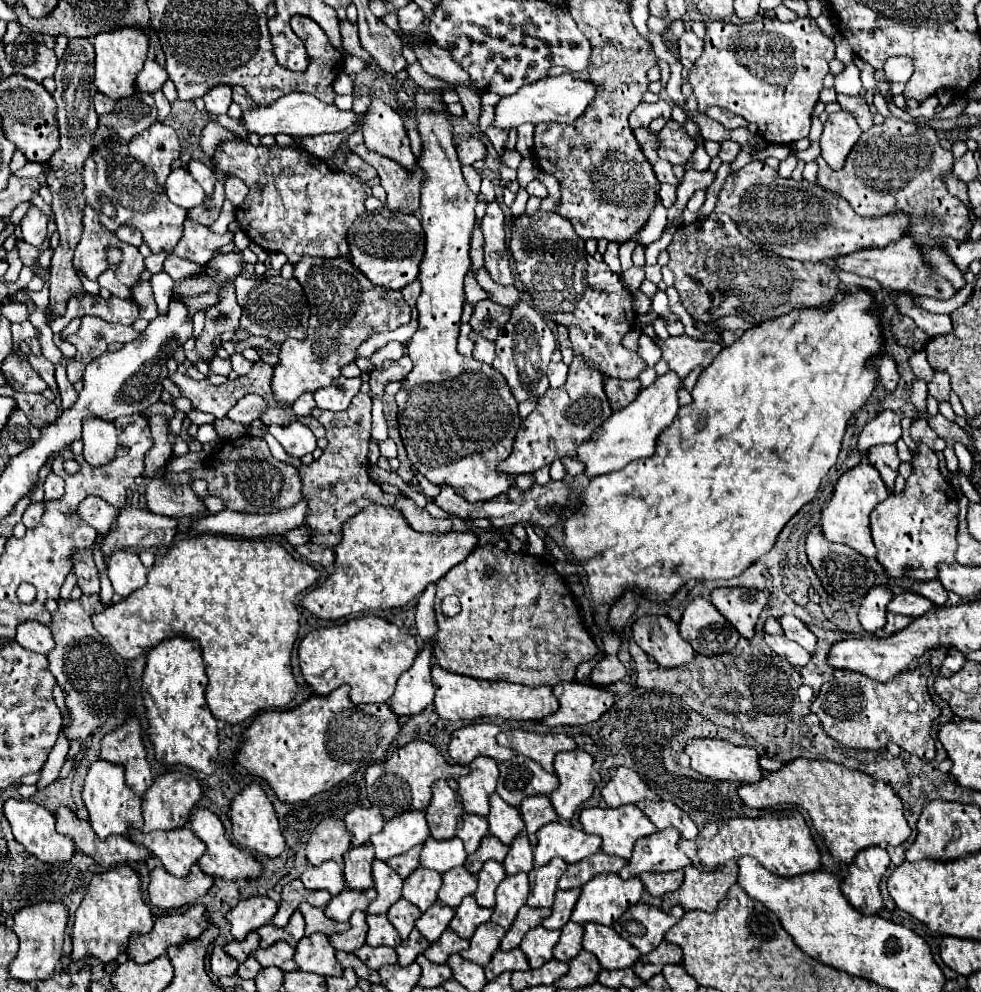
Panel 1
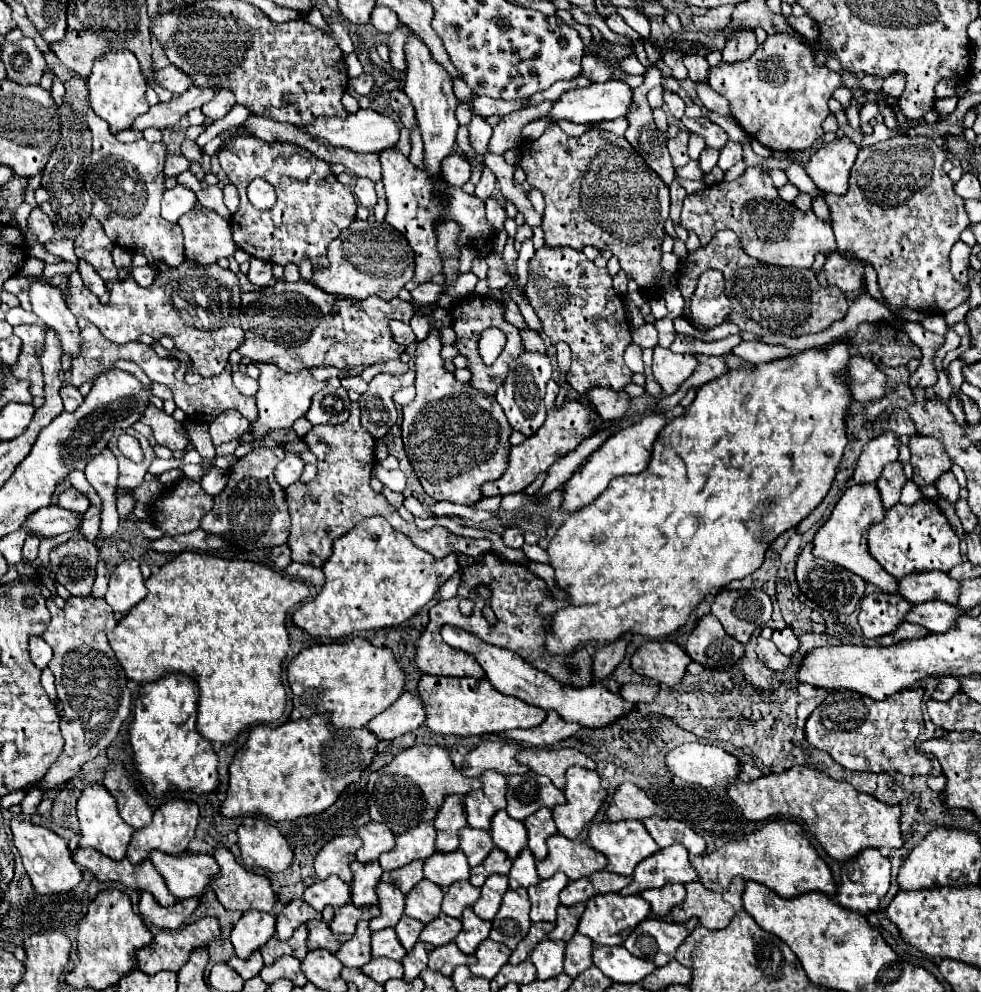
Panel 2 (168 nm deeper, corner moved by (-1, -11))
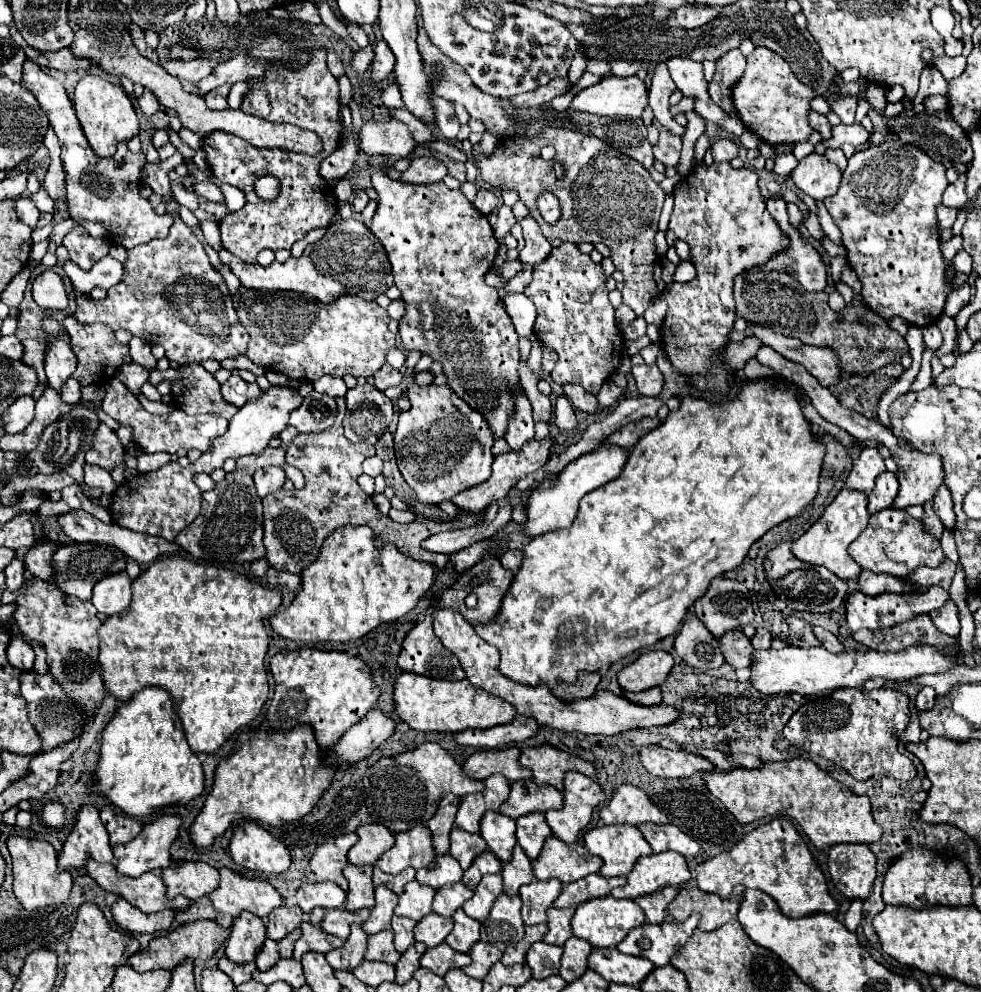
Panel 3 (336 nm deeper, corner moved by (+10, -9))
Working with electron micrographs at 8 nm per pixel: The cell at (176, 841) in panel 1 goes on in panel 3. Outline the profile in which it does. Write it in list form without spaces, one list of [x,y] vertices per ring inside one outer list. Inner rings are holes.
[[[175,862],[173,868],[163,870],[163,882],[167,886],[167,898],[187,896],[191,900],[209,896],[219,886],[219,872],[203,862]]]

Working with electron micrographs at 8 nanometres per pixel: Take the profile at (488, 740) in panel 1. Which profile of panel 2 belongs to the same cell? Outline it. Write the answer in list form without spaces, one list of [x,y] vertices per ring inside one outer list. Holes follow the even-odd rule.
[[[484,740],[464,758],[462,774],[470,778],[478,778],[486,770],[496,770],[504,776],[524,774],[528,772],[528,766],[516,762],[518,750],[520,750],[520,744],[514,744],[514,742]]]

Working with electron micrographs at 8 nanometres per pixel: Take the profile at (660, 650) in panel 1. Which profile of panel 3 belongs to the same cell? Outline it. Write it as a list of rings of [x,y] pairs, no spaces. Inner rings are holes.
[[[661,650],[639,656],[633,664],[619,672],[619,686],[625,692],[643,692],[653,686],[661,686],[673,668],[673,656]]]

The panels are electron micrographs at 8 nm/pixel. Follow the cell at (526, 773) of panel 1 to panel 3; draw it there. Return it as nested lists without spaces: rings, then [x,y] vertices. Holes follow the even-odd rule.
[[[519,780],[511,784],[511,794],[505,804],[501,804],[499,812],[509,818],[519,818],[531,812],[547,812],[547,810],[563,808],[563,794],[553,786],[539,786],[533,780]]]

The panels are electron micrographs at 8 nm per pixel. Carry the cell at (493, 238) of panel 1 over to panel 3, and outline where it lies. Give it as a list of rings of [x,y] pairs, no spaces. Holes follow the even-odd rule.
[[[479,190],[473,206],[487,216],[487,214],[491,214],[499,206],[499,200],[497,200],[497,196],[491,190]]]

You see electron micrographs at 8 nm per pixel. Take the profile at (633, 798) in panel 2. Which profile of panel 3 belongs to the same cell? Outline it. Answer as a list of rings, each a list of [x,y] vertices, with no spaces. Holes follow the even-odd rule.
[[[619,786],[615,796],[607,806],[599,810],[601,820],[605,824],[633,824],[639,826],[643,822],[667,824],[669,818],[649,800],[649,796],[637,786]]]

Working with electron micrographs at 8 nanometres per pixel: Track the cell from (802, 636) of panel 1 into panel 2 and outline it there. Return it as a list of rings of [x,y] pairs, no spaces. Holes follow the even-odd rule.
[[[792,628],[774,630],[772,640],[774,640],[774,644],[778,646],[778,650],[780,650],[782,654],[788,654],[788,656],[792,656],[794,652],[798,652],[798,648],[800,648],[800,640],[798,640],[798,636],[792,632]]]

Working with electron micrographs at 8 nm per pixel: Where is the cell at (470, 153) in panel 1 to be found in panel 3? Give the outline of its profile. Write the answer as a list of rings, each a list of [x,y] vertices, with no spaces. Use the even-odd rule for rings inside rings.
[[[425,156],[425,158],[413,158],[409,168],[401,174],[401,180],[407,184],[435,184],[441,182],[447,174],[447,168],[441,160]]]

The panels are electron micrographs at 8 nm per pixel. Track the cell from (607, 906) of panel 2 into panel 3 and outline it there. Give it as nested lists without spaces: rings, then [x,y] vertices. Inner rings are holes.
[[[607,896],[577,906],[571,926],[573,926],[573,934],[577,938],[587,940],[593,948],[615,948],[633,928],[641,926],[643,922],[645,922],[645,914],[641,914],[641,908],[633,900],[617,900],[613,896]]]

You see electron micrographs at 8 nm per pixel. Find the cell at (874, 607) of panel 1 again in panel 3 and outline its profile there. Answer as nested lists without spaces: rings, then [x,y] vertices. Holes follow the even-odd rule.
[[[931,586],[931,588],[923,588],[923,592],[913,592],[913,594],[879,594],[879,596],[863,596],[863,592],[853,592],[847,598],[845,604],[845,618],[847,618],[847,626],[851,632],[859,630],[859,628],[867,628],[867,630],[881,630],[881,628],[891,628],[895,624],[907,622],[913,616],[921,614],[921,612],[931,612],[941,608],[949,598],[949,592],[943,592],[943,588],[939,586]]]

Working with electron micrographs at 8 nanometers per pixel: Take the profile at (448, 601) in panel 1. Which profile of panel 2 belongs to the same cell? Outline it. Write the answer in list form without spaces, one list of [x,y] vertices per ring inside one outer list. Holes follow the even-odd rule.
[[[452,624],[442,626],[442,638],[444,638],[446,644],[450,644],[454,648],[460,648],[464,652],[474,654],[476,660],[480,662],[480,666],[484,668],[490,684],[496,690],[500,690],[502,694],[516,696],[516,698],[520,698],[520,700],[524,700],[528,704],[540,706],[544,710],[552,708],[552,710],[556,710],[568,722],[580,722],[580,724],[584,724],[588,728],[600,728],[600,726],[612,724],[616,718],[620,718],[622,714],[626,714],[626,712],[630,712],[634,708],[630,702],[622,700],[618,694],[608,692],[602,684],[590,684],[586,688],[564,686],[560,682],[556,682],[554,678],[550,678],[546,672],[536,670],[530,664],[526,664],[518,654],[512,654],[510,650],[486,644],[486,642],[478,640],[476,636],[468,634],[468,632],[452,626]]]

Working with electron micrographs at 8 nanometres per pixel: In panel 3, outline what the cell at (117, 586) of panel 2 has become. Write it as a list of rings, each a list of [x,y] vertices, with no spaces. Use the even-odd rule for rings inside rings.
[[[125,572],[105,576],[95,584],[91,602],[105,616],[125,612],[131,602],[131,580],[127,578]]]

